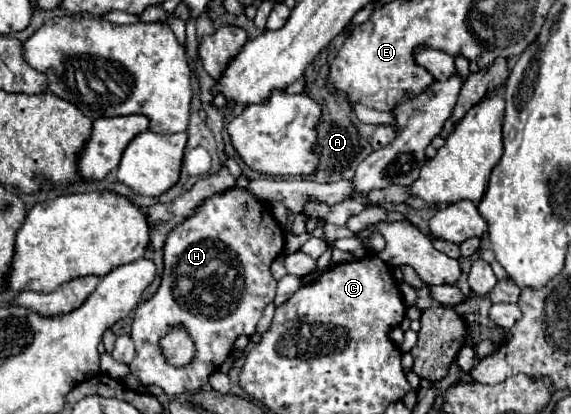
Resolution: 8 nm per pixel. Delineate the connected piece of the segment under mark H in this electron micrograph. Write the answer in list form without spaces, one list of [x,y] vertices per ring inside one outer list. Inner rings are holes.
[[[233,187],[233,189],[225,191],[225,193],[217,193],[217,195],[209,197],[209,199],[195,211],[195,215],[191,215],[189,219],[185,219],[181,225],[177,225],[177,227],[169,233],[169,237],[167,237],[167,241],[165,241],[165,247],[163,247],[163,249],[165,249],[165,273],[163,273],[161,285],[159,285],[157,293],[155,293],[149,301],[145,301],[143,305],[137,305],[137,309],[135,309],[133,331],[131,331],[131,339],[133,339],[133,343],[135,343],[135,359],[133,359],[131,365],[129,365],[131,373],[133,373],[135,377],[139,377],[139,381],[141,381],[143,385],[157,385],[157,387],[161,387],[167,395],[181,395],[181,393],[189,393],[189,391],[197,391],[197,389],[205,387],[207,381],[209,381],[209,375],[215,373],[215,371],[219,371],[221,363],[229,357],[235,339],[237,339],[239,335],[251,337],[251,335],[255,333],[255,325],[257,325],[257,321],[259,321],[259,317],[261,317],[261,313],[263,313],[263,309],[265,309],[265,305],[271,303],[271,301],[275,299],[277,281],[271,277],[269,265],[271,265],[271,261],[283,251],[283,247],[285,247],[285,235],[283,235],[283,229],[275,223],[271,211],[269,211],[269,205],[263,203],[263,201],[259,201],[257,197],[253,197],[253,195],[249,193],[249,189]],[[177,325],[181,325],[181,327],[187,331],[187,335],[191,337],[191,341],[193,341],[193,345],[195,345],[195,357],[191,359],[189,365],[183,365],[183,367],[173,367],[173,365],[169,365],[167,359],[163,357],[163,351],[161,351],[161,345],[159,345],[159,339],[161,339],[163,335],[167,335],[167,333],[169,333],[173,327],[177,327]]]

